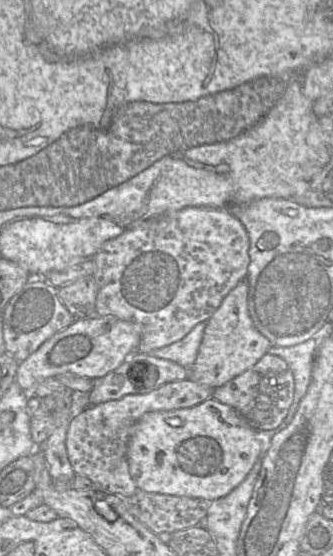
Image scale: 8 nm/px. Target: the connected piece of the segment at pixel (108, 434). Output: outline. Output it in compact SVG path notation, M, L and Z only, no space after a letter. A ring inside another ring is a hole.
M189 377L165 383L146 394L129 394L118 400L89 406L72 418L67 430L66 449L75 474L90 479L95 490L100 492L132 496L138 487L129 472L127 449L135 424L148 412L190 408L212 397L212 393L212 388Z

